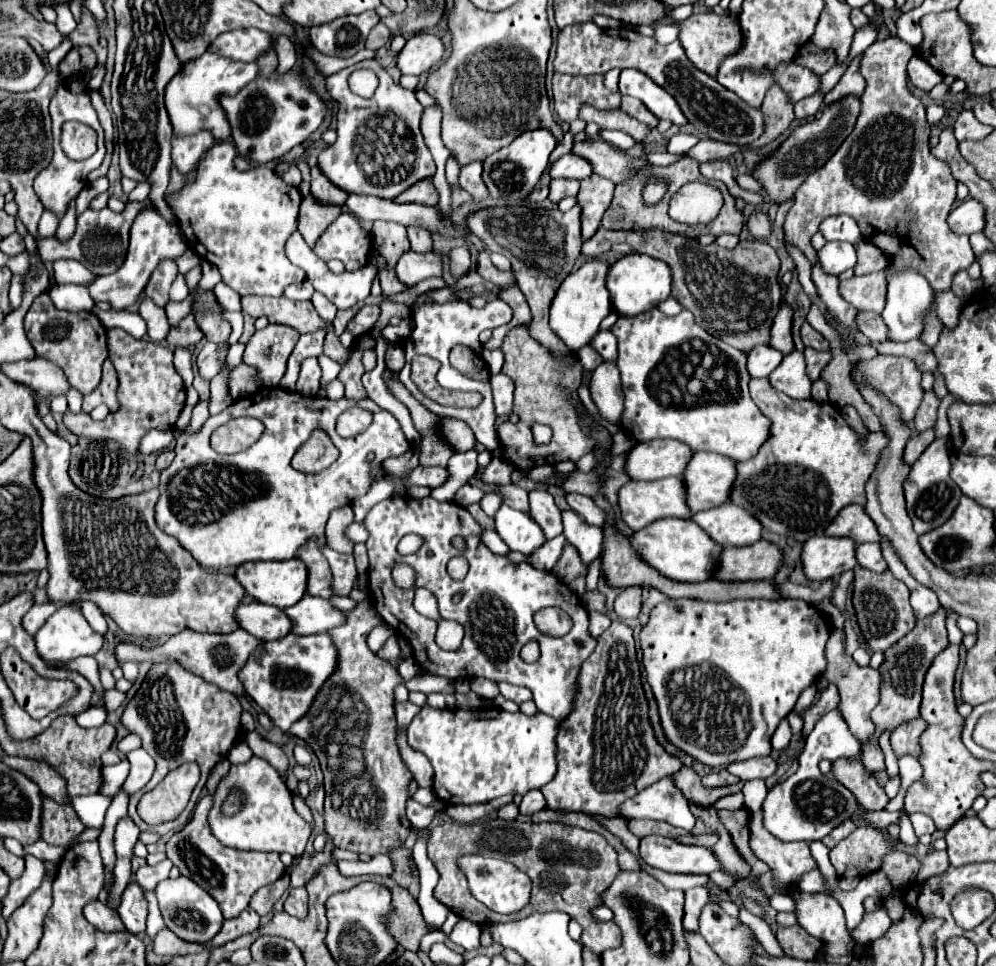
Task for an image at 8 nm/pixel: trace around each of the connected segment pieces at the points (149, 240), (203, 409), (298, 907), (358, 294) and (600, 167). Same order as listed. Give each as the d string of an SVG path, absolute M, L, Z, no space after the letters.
M148 206L142 214L138 214L136 222L132 224L128 256L126 256L124 264L120 266L120 270L114 274L108 274L108 276L98 276L96 282L92 282L92 286L88 286L88 290L94 300L108 302L112 306L112 310L116 310L116 312L126 310L140 300L144 286L148 284L148 280L150 280L152 272L158 268L158 264L168 258L178 258L182 252L186 252L186 248L188 248L186 238L184 238L184 234L180 234L180 228L170 226L164 218L160 218Z
M208 398L196 404L196 408L194 408L194 412L192 412L192 422L190 422L190 428L188 428L188 432L192 432L192 430L198 430L198 428L202 426L202 422L204 422L204 420L210 416L210 412L208 412L208 406L210 406L210 400L208 400Z
M290 888L290 894L284 900L284 910L290 916L296 916L300 920L306 918L306 914L308 914L308 894L306 894L306 888Z
M296 230L296 232L288 238L288 242L286 242L286 256L288 256L296 266L300 266L300 268L306 272L306 278L310 280L310 284L312 284L318 292L322 292L332 304L336 304L338 310L346 310L346 308L350 308L350 306L354 306L354 304L366 300L368 294L370 294L370 284L372 284L372 280L374 280L376 274L378 274L376 270L372 270L372 266L364 266L364 268L360 268L360 270L342 272L342 274L330 272L328 266L326 266L326 262L324 262L322 258L318 258L318 256L308 248L308 244L304 242L304 238L302 238L302 234L300 234L298 230Z
M604 140L574 142L572 152L586 158L592 164L596 174L610 178L614 184L628 180L636 168L642 168L646 164L642 158L616 150L616 148L612 148L612 144L608 144Z

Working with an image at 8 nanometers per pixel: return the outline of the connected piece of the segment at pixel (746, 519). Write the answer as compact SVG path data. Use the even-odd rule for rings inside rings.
M722 504L692 516L692 520L720 546L748 546L760 540L760 522L750 518L746 510L732 504Z

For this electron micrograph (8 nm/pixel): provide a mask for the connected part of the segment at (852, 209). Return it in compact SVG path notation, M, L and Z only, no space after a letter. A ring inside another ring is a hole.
M900 38L876 40L866 48L858 66L858 72L866 78L866 90L862 94L862 110L856 128L836 154L820 170L812 172L796 192L794 206L784 222L784 240L800 248L814 266L818 262L818 252L812 248L810 240L818 232L818 224L834 214L852 216L864 240L884 252L888 260L886 274L914 270L930 282L934 302L924 314L920 340L932 350L942 332L942 322L936 312L936 294L952 290L954 274L968 270L976 258L968 236L950 232L946 224L956 200L956 180L948 164L930 154L926 108L906 86L906 64L912 56L914 50L904 46Z

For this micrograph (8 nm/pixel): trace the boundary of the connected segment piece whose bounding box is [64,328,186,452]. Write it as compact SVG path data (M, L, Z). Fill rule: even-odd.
M120 328L108 330L108 350L110 350L110 360L118 372L118 402L120 410L116 414L108 414L106 420L94 422L86 412L82 414L64 414L66 426L80 436L88 438L108 438L120 442L124 448L136 452L142 436L152 430L168 430L174 428L174 422L184 408L186 400L186 390L180 374L176 372L172 364L172 348L164 344L154 344L148 340L136 340L128 332Z

